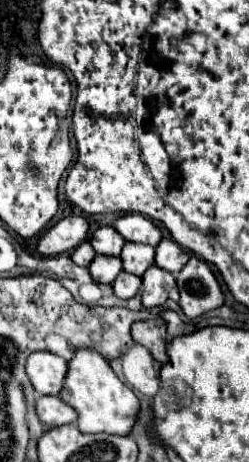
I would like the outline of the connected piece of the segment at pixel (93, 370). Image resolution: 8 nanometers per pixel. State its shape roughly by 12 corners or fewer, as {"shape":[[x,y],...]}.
{"shape":[[93,348],[67,362],[59,398],[83,434],[129,434],[137,396]]}

